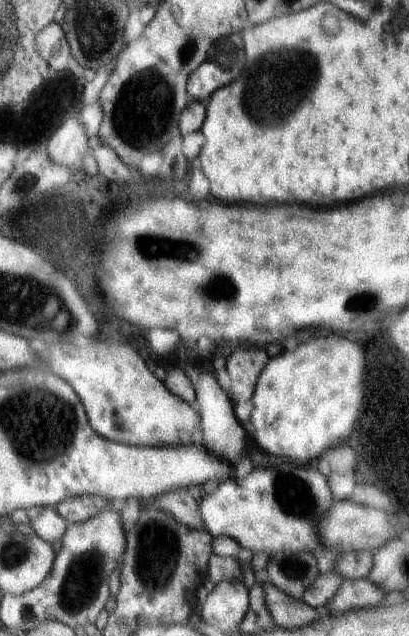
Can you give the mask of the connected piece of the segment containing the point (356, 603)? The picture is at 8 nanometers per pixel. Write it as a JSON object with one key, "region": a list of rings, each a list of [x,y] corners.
{"region":[[[369,579],[343,580],[331,602],[326,605],[333,616],[343,616],[348,610],[379,608],[385,602],[385,590]]]}

